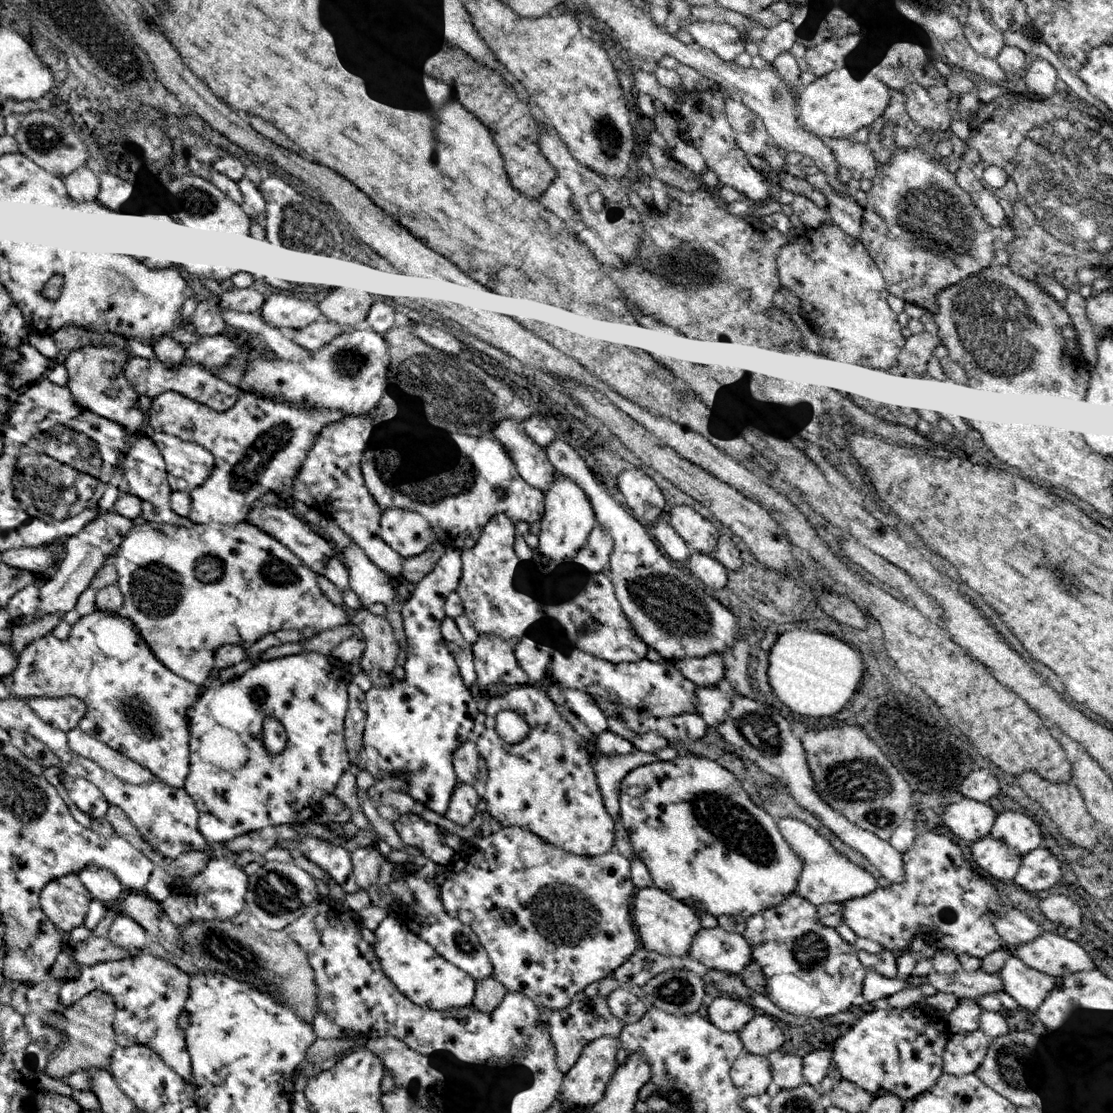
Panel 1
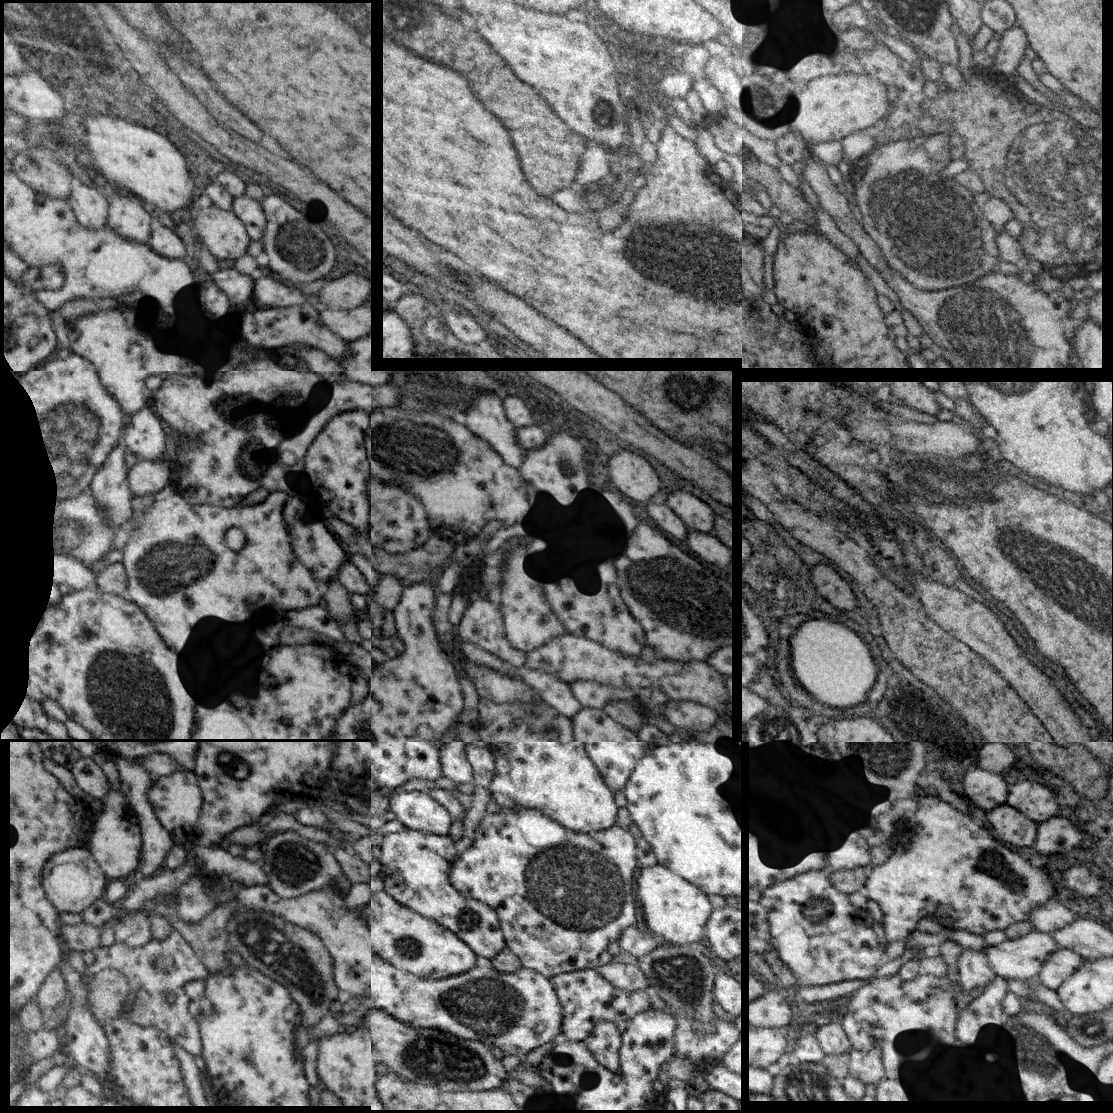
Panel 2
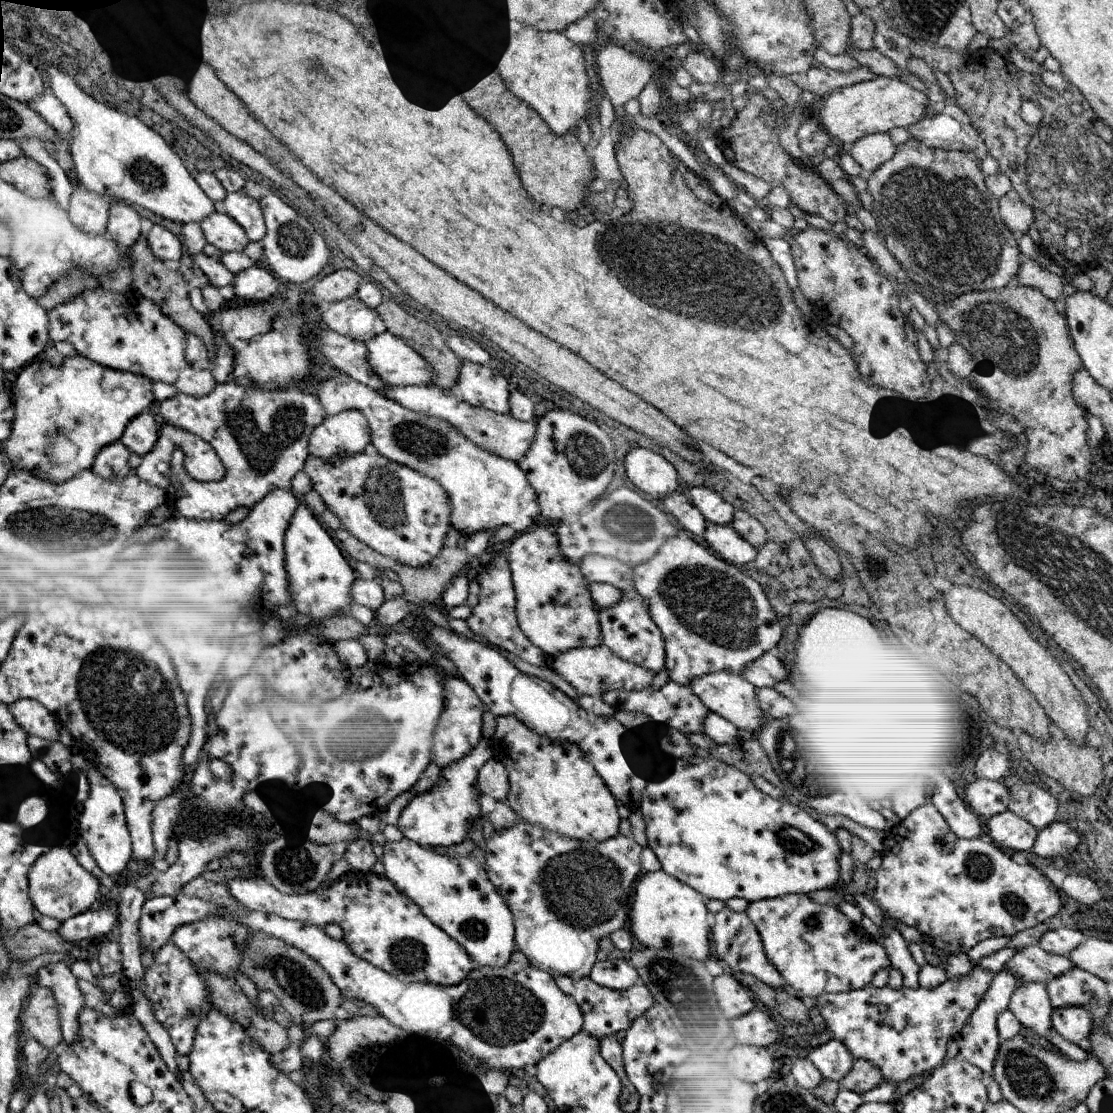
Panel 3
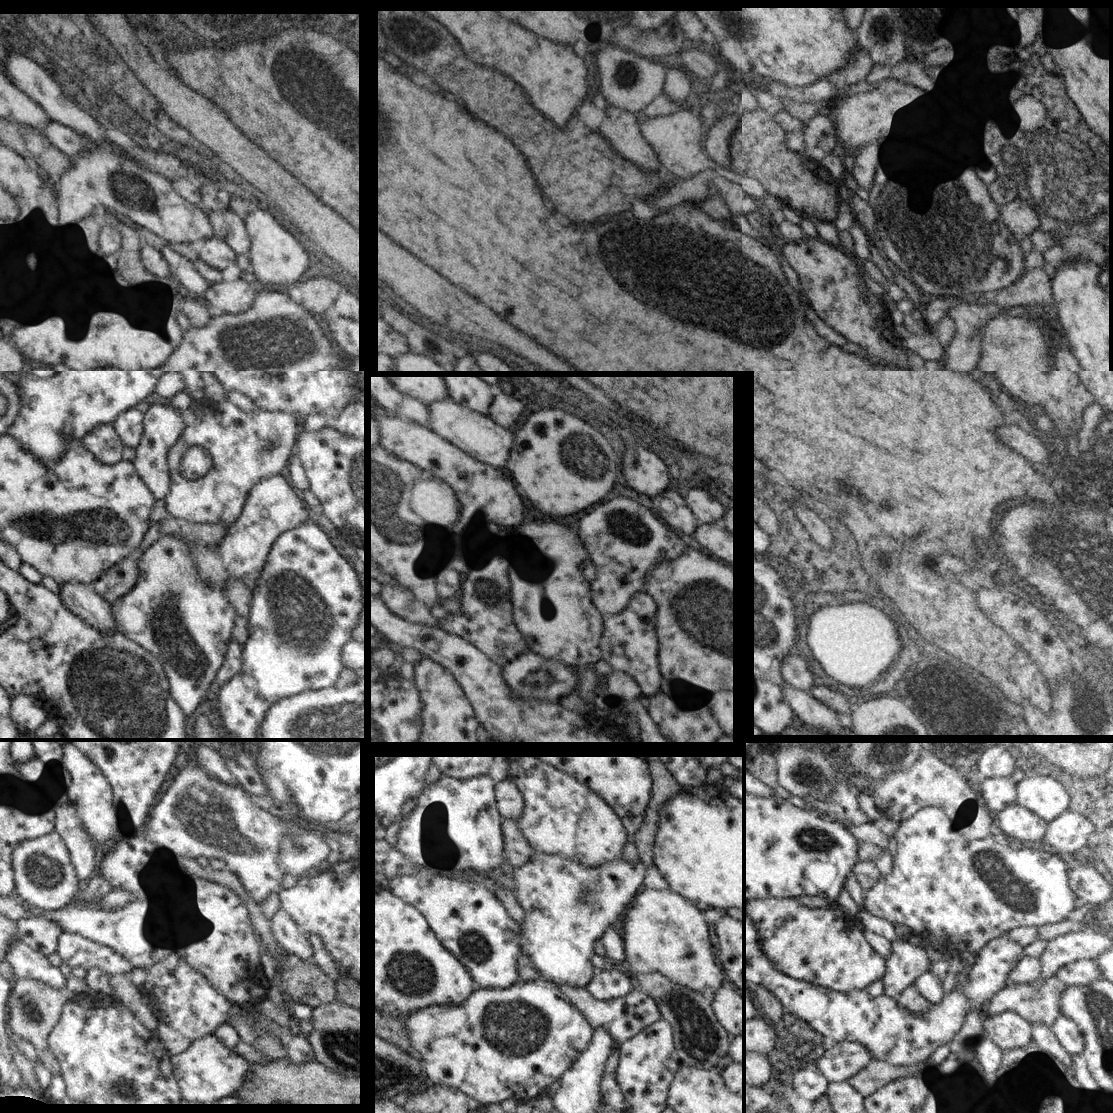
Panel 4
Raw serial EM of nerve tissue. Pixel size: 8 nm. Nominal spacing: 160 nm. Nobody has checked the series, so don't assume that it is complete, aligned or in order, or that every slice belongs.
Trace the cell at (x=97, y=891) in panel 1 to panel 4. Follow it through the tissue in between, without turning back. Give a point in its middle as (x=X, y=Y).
(x=90, y=791)

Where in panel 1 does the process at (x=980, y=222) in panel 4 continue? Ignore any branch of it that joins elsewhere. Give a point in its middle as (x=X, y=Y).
(x=926, y=234)

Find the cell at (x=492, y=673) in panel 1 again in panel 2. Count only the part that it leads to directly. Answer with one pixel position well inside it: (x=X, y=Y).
(x=483, y=623)

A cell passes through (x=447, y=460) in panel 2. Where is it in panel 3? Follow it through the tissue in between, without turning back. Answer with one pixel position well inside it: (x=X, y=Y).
(x=486, y=491)

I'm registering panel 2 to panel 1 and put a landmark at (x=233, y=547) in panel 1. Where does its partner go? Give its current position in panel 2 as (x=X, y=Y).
(x=236, y=531)

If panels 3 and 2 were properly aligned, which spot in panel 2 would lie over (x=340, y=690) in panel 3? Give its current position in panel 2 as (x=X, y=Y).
(x=341, y=686)

